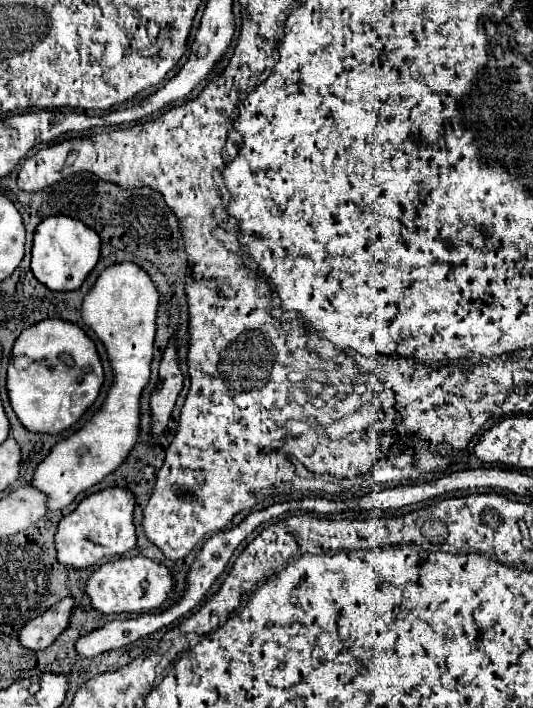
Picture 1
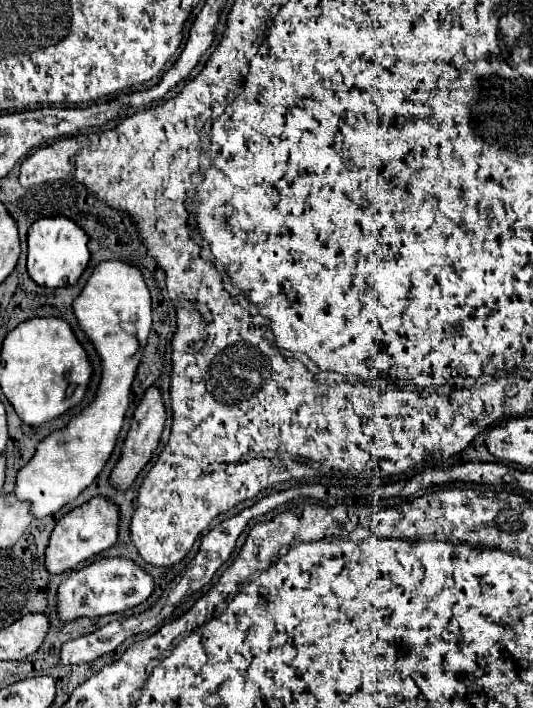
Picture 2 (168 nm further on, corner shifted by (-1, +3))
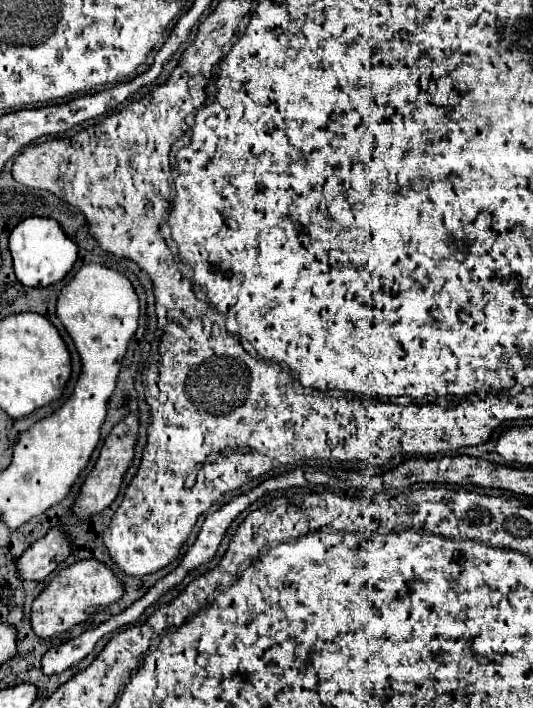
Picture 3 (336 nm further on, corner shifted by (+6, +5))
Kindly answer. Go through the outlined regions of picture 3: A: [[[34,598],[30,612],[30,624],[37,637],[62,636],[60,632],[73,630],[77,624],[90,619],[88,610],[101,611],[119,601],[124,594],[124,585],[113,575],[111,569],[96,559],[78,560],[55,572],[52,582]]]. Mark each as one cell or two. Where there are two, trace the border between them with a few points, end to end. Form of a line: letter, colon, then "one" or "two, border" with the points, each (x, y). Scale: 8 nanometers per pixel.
A: one

